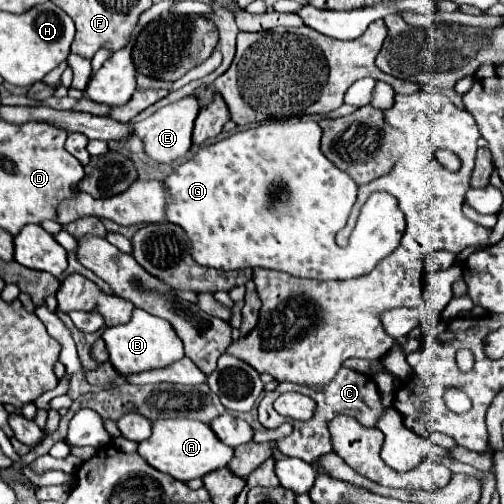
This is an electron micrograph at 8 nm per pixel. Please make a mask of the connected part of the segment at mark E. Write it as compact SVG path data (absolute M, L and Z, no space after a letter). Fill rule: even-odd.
M187 96L187 98L181 98L179 102L173 102L157 110L153 116L141 122L129 122L129 128L133 130L133 134L137 134L143 140L145 152L149 158L153 158L159 164L173 164L191 150L191 132L193 132L193 122L197 114L199 114L199 102Z

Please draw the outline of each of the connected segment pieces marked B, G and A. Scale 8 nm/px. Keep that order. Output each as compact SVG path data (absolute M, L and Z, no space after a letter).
M137 308L133 312L133 316L127 324L105 328L103 340L109 350L109 362L123 374L143 372L143 370L151 370L151 368L163 368L185 356L181 340L177 338L177 334L173 334L173 328L169 326L169 322L165 322L163 318L157 318L153 314L147 314L141 308Z
M295 117L287 119L274 119L269 123L263 123L263 126L255 126L255 128L249 128L249 130L243 130L243 132L237 132L225 140L219 140L215 144L209 144L209 146L203 146L199 148L199 152L179 164L175 168L175 172L171 176L165 178L165 186L171 190L173 194L173 200L167 204L167 220L173 222L173 224L179 224L191 238L193 242L193 260L203 264L203 266L211 266L211 268L217 268L217 270L239 270L239 268L255 268L255 266L265 266L265 268L273 268L273 270L281 270L281 272L287 272L291 276L301 276L301 278L317 278L317 280L345 280L355 278L367 272L373 270L373 266L385 258L387 254L391 254L399 242L401 242L401 236L405 232L405 218L403 218L403 212L397 208L397 200L393 196L389 196L387 192L375 192L371 194L371 198L365 202L363 206L363 216L359 218L357 222L357 228L355 232L351 234L349 238L349 246L345 248L339 248L335 244L335 234L345 226L347 218L349 218L349 212L355 204L355 196L357 196L357 184L353 182L353 178L349 178L349 174L345 174L343 170L339 170L337 166L333 166L333 162L329 162L325 158L325 154L321 154L321 126L313 120L306 120L305 117Z
M179 418L179 420L155 420L153 434L139 444L139 454L157 470L171 474L181 482L187 482L193 478L203 478L213 470L225 468L233 458L233 448L225 446L213 434L209 424L189 418Z

